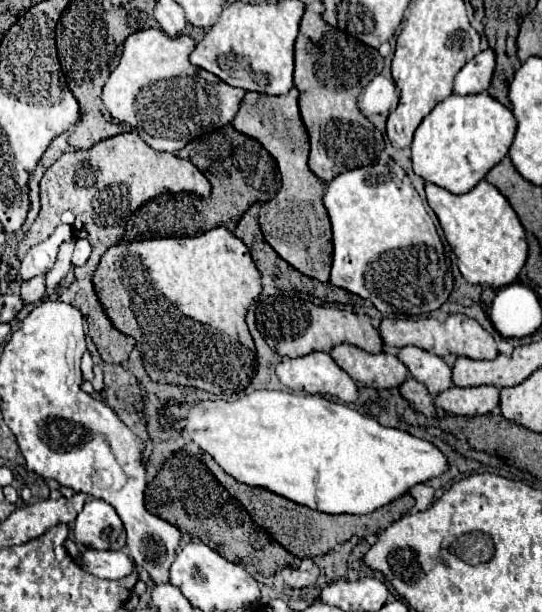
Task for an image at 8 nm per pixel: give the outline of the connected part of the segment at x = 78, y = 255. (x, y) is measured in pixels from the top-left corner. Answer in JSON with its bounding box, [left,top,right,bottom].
[71,240,91,266]

